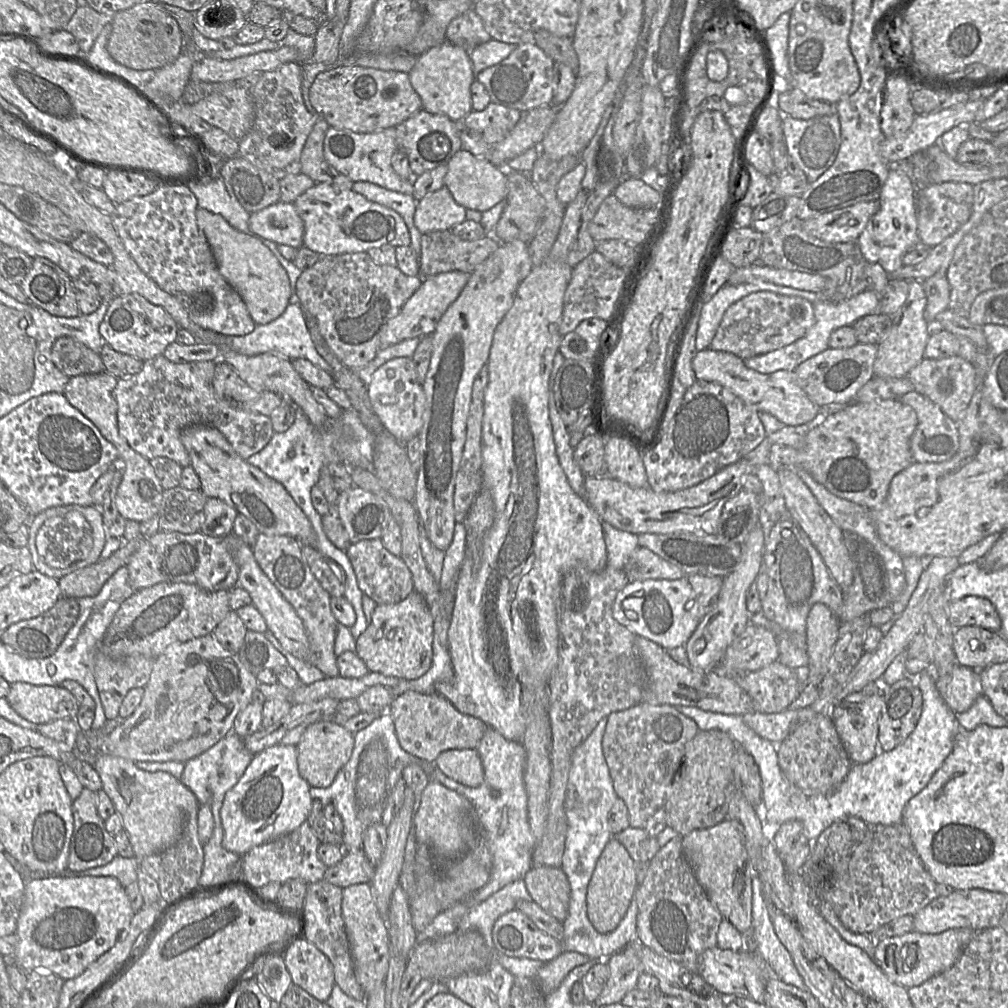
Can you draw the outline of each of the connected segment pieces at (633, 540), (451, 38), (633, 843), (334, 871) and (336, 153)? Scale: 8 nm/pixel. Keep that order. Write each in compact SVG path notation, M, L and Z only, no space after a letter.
M606 521L601 524L607 549L607 566L623 569L629 555L639 546L638 535L617 529Z
M471 8L451 20L445 32L446 41L471 48L491 39L480 17Z
M629 826L618 834L611 835L611 838L619 841L628 851L634 862L637 883L640 884L647 874L651 860L661 848L656 836L649 835L644 828Z
M360 849L345 853L337 865L327 869L321 881L342 889L361 883L371 885L375 871L376 866L365 856L363 849Z
M329 127L323 142L326 161L353 182L370 182L388 190L412 195L412 179L401 178L391 165L392 156L398 149L396 127L389 127L371 133Z

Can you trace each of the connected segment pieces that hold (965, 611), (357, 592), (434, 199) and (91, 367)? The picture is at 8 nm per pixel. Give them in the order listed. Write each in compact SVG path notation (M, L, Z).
M967 596L949 602L948 620L954 630L966 626L976 626L999 633L1001 628L1000 617L992 603L976 596Z
M297 409L294 423L282 433L275 432L268 444L250 456L247 462L259 468L272 479L280 482L312 524L316 536L316 548L334 561L343 571L344 594L355 611L355 623L350 628L357 639L367 628L367 620L362 609L362 591L358 587L356 575L345 550L338 549L327 538L322 516L311 501L311 489L318 483L324 465L341 463L349 467L359 467L373 471L374 437L353 410L343 410L338 417L327 417L320 427L314 426L302 410Z
M445 186L424 196L417 202L414 225L421 234L451 230L466 220L466 208L458 204Z
M69 336L55 341L51 357L54 365L70 378L105 371L100 354Z

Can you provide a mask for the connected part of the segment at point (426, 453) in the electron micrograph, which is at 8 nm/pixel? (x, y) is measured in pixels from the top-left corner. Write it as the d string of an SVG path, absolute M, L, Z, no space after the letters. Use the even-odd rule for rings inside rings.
M521 240L501 243L496 251L470 273L467 284L458 298L442 315L431 335L433 351L429 369L422 385L425 393L425 410L424 423L418 433L421 444L413 503L427 537L436 548L443 552L448 549L453 540L457 523L453 496L466 441L466 425L472 401L473 382L483 365L487 364L496 326L513 305L517 287L528 276L532 268L527 243Z

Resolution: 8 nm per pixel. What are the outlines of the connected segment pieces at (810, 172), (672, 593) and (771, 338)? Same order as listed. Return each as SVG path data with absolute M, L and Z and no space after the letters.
M837 113L807 120L782 115L782 129L788 154L803 170L808 183L818 179L834 163L841 143L840 122Z
M687 578L630 581L617 594L612 613L617 622L636 636L647 638L665 650L685 645L701 620L698 604Z
M758 291L745 296L726 310L710 348L747 359L795 342L814 324L813 304L808 300L797 296Z

